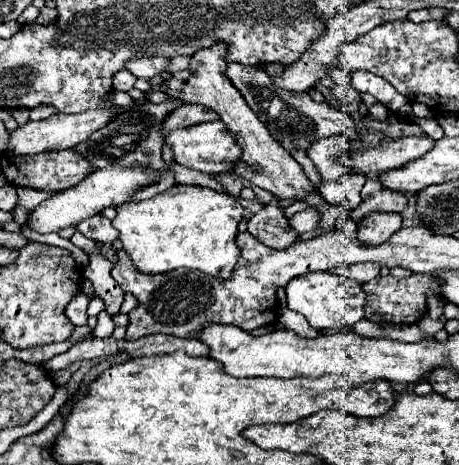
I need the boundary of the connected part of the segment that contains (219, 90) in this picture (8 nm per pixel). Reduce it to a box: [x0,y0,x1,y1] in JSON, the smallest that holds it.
[166,44,312,200]

